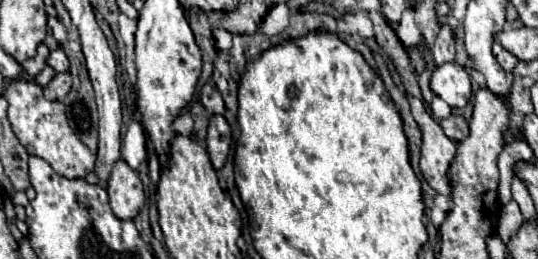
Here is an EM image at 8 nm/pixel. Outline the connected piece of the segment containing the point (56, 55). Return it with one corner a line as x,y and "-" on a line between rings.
58,48
58,50
54,50
54,52
50,52
50,56
48,56
48,60
46,60
56,72
68,72
68,58
66,58
66,54
64,54
64,50
62,48

